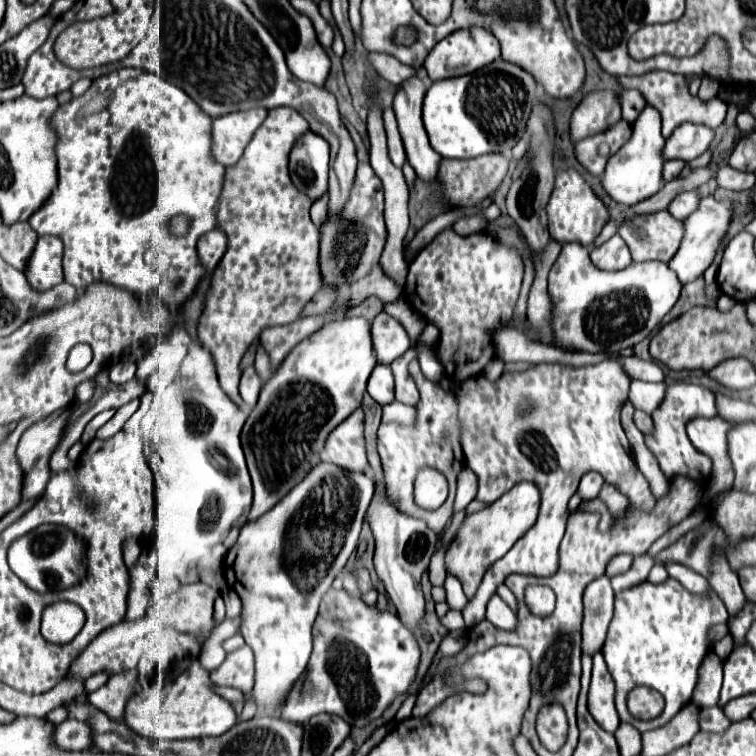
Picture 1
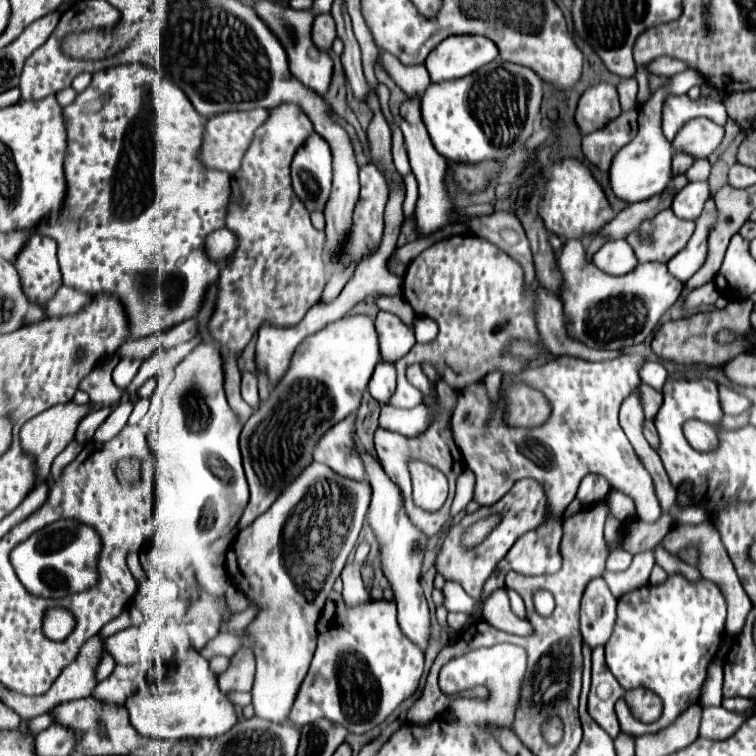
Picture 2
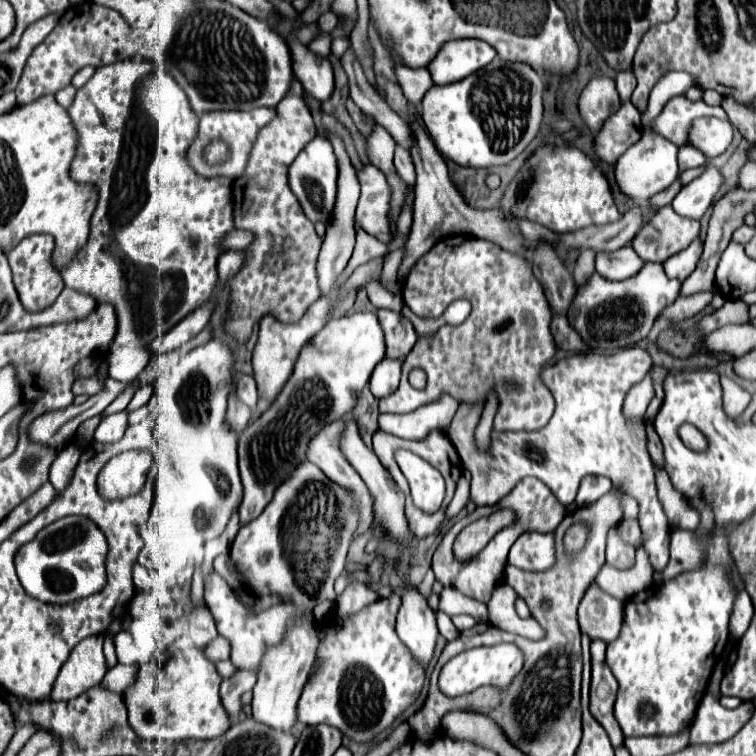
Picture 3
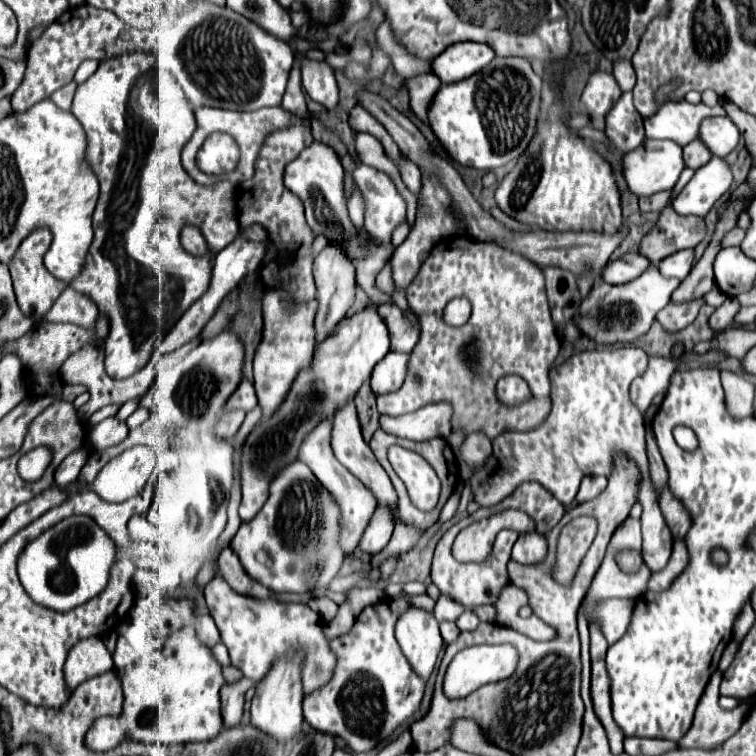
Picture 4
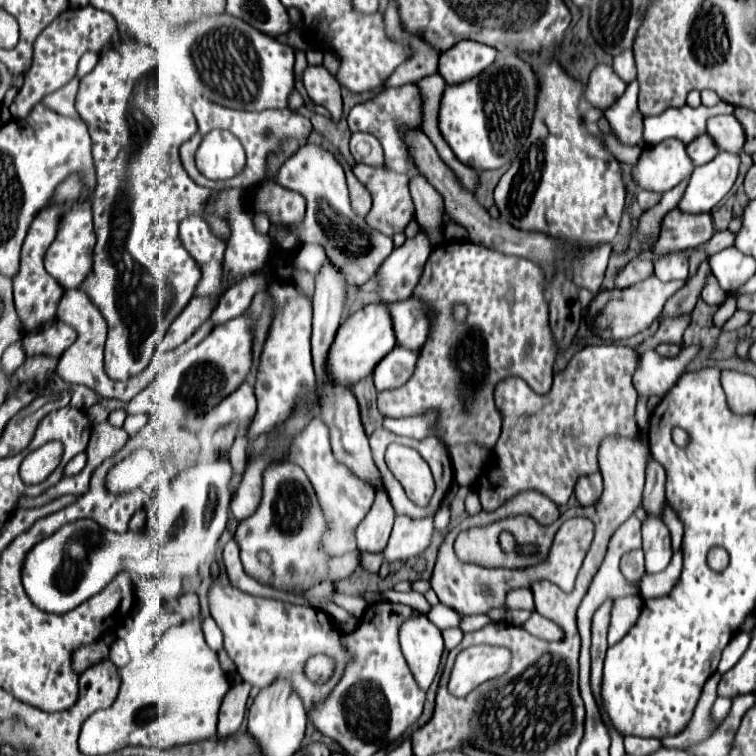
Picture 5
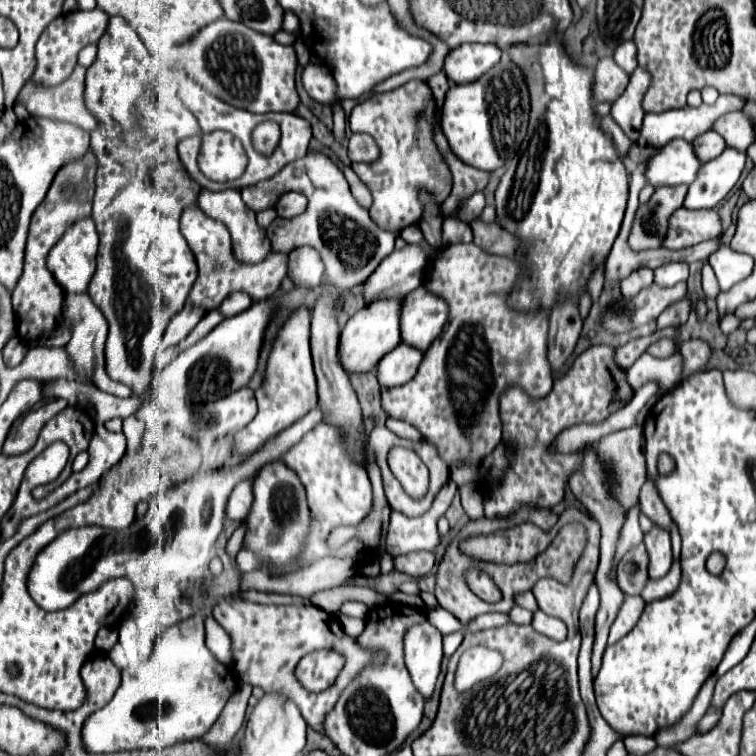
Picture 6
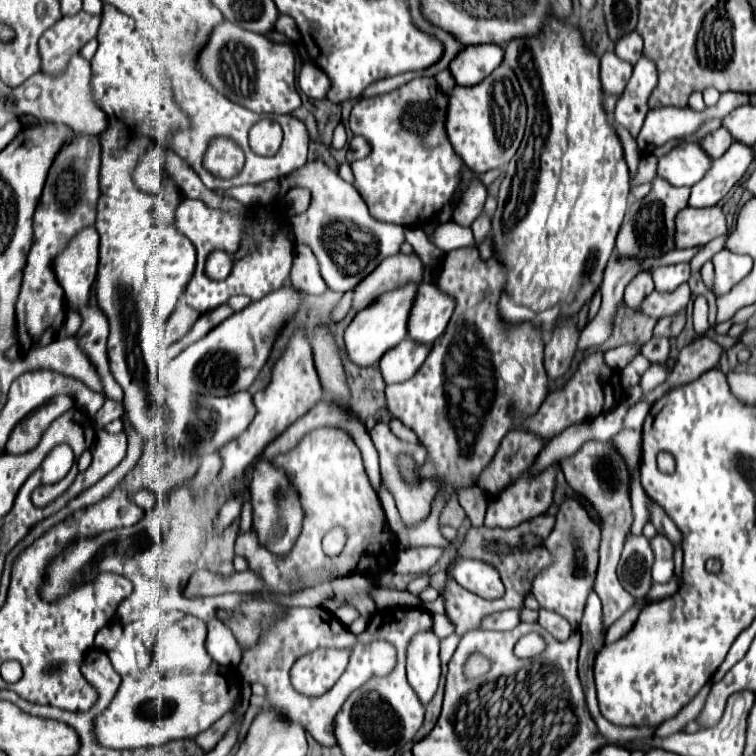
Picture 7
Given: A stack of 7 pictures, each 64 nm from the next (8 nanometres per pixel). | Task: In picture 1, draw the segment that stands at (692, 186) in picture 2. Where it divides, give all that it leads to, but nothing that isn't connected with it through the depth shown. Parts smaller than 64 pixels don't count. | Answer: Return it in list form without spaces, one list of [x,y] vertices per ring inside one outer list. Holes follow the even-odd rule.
[[[690,190],[690,192],[684,192],[684,194],[676,196],[676,198],[668,204],[666,210],[668,210],[672,216],[676,216],[676,220],[684,220],[684,216],[690,216],[690,212],[694,212],[694,208],[696,208],[698,202],[700,202],[700,198],[696,196],[694,190]]]

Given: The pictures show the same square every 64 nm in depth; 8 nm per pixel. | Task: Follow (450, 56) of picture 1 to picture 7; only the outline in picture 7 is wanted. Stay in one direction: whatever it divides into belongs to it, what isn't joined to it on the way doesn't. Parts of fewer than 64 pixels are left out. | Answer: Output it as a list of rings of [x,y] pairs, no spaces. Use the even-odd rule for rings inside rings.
[[[496,44],[464,46],[450,62],[448,70],[458,86],[474,86],[500,66],[504,50]]]

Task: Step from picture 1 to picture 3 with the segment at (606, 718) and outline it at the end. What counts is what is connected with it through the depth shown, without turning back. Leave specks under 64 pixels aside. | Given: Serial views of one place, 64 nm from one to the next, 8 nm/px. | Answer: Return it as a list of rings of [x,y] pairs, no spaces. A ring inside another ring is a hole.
[[[602,640],[592,642],[592,686],[590,686],[590,712],[592,716],[604,726],[604,730],[610,736],[612,746],[620,746],[624,742],[624,736],[620,732],[620,726],[614,718],[614,700],[618,694],[618,682],[610,668],[604,664],[604,652],[606,644]]]

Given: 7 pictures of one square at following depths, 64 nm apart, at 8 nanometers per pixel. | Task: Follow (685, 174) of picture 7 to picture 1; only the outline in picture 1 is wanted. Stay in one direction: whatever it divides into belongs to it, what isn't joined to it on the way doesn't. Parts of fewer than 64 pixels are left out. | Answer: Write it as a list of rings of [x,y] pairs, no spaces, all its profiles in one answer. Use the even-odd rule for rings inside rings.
[[[646,106],[638,116],[638,120],[634,122],[632,138],[628,140],[628,144],[624,144],[624,148],[620,148],[606,164],[602,176],[602,186],[606,194],[614,202],[624,206],[634,206],[654,196],[662,186],[662,166],[664,166],[664,160],[660,156],[662,146],[664,146],[664,138],[660,134],[660,114],[656,112],[656,108]]]

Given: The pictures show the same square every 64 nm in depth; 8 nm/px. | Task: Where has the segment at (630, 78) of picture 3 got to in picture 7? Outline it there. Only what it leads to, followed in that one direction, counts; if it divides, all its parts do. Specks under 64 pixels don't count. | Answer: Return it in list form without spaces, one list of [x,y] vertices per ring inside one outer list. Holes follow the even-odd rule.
[[[630,32],[628,36],[620,38],[616,44],[616,56],[624,62],[630,62],[632,66],[638,62],[638,58],[642,56],[642,40],[638,32]]]

